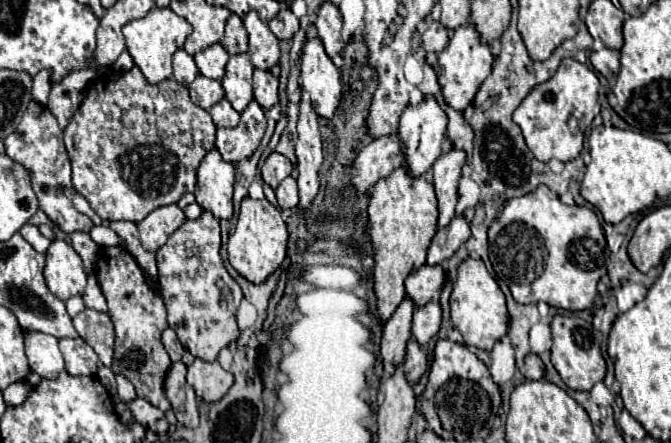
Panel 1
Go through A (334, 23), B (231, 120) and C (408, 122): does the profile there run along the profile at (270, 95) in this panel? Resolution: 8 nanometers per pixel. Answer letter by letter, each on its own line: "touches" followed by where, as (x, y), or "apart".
A: apart
B: apart
C: apart

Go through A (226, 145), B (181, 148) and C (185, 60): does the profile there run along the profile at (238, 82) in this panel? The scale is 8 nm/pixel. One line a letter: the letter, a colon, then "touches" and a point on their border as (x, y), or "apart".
A: touches (246, 106)
B: apart
C: apart

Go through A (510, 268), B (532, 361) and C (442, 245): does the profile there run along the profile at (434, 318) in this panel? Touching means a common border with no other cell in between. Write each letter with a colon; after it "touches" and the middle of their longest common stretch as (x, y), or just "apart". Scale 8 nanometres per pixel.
A: apart
B: apart
C: apart

